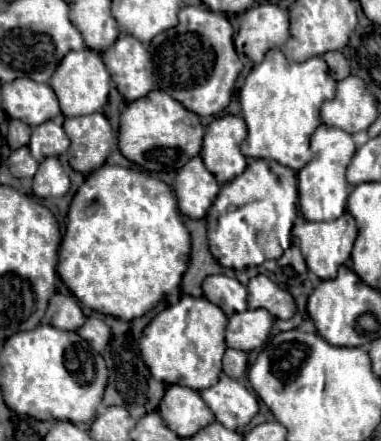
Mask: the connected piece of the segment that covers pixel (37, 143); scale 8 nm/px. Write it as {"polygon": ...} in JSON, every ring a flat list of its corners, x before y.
{"polygon":[[50,119,38,127,32,129,30,139,30,153,36,161,42,161,46,157,56,157,64,153,70,147,70,139,66,137,62,125,58,119]]}

